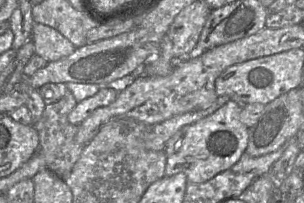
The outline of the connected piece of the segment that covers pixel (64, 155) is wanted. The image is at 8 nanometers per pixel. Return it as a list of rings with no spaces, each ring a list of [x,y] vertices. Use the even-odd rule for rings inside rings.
[[[66,88],[65,94],[60,100],[45,106],[42,117],[33,125],[39,135],[38,154],[44,158],[46,168],[63,180],[72,171],[84,148],[76,142],[79,125],[73,125],[68,120],[68,115],[77,103],[72,92]]]

